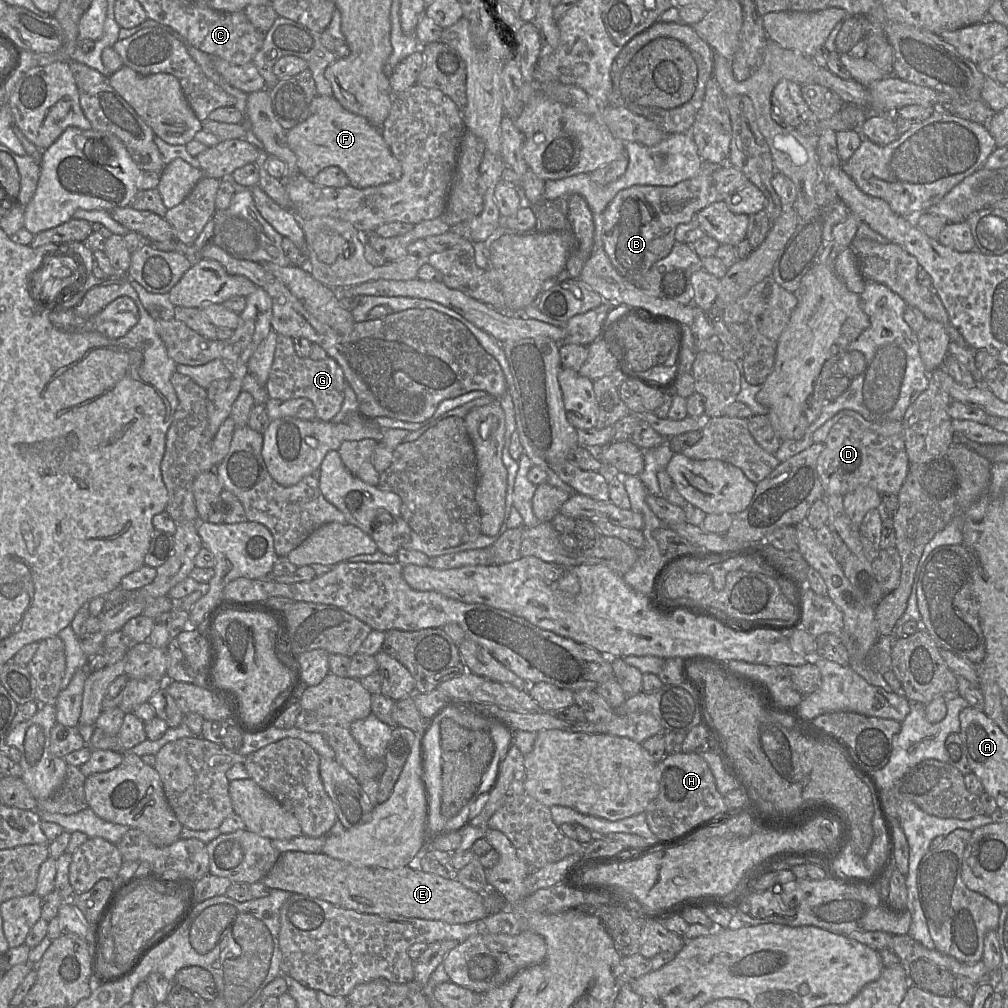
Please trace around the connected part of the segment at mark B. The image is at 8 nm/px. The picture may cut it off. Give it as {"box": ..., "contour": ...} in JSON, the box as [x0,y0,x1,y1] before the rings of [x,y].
{"box":[602,162,729,283],"contour":[[[703,162],[701,172],[697,176],[674,186],[634,185],[620,191],[614,197],[604,212],[602,240],[612,265],[624,279],[630,283],[636,283],[657,261],[670,254],[677,243],[675,239],[677,226],[692,221],[702,209],[719,196],[714,185],[711,186],[712,174],[727,164],[729,162],[720,164]]]}

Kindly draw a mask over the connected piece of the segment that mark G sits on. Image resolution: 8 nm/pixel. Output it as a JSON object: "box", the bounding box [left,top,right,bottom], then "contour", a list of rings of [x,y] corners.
{"box":[266,334,346,421],"contour":[[[278,334],[274,361],[266,383],[269,398],[290,400],[307,398],[315,406],[316,419],[331,421],[341,409],[345,396],[346,379],[339,364],[329,356],[322,360],[298,356],[294,348],[294,339]]]}

